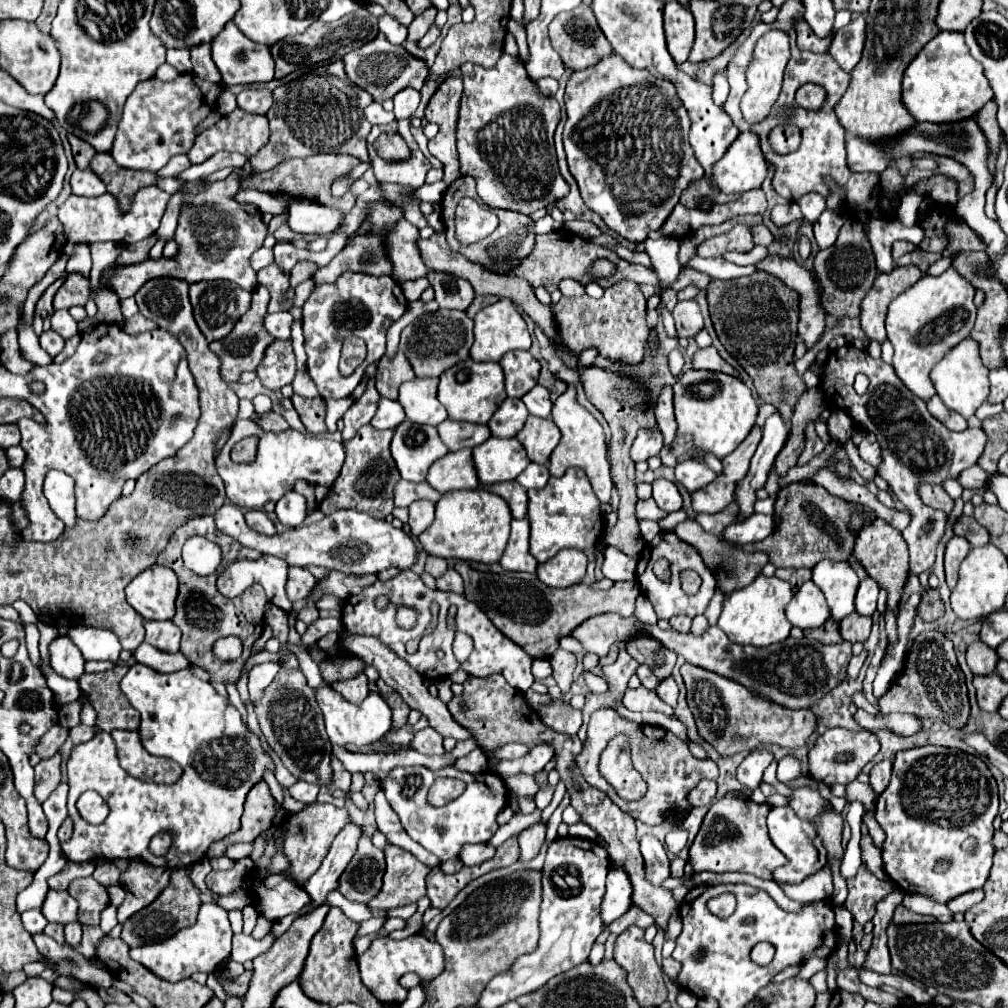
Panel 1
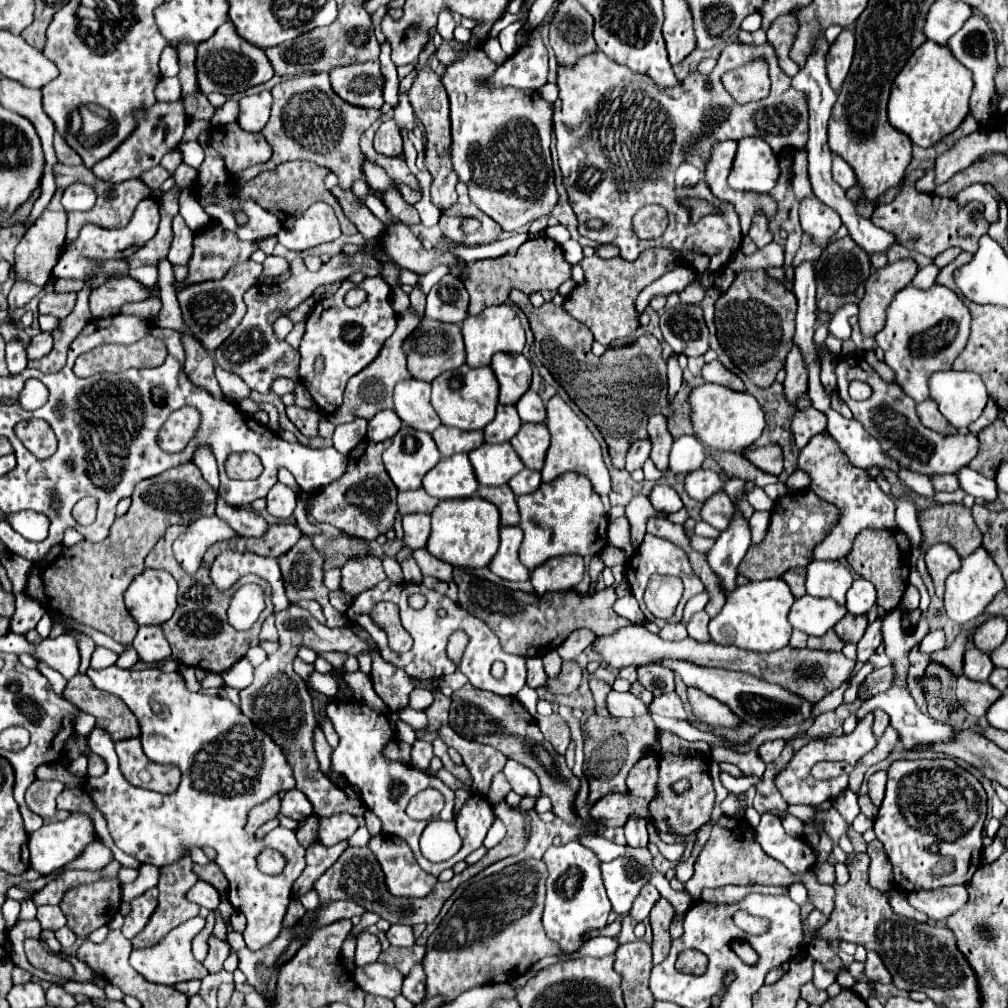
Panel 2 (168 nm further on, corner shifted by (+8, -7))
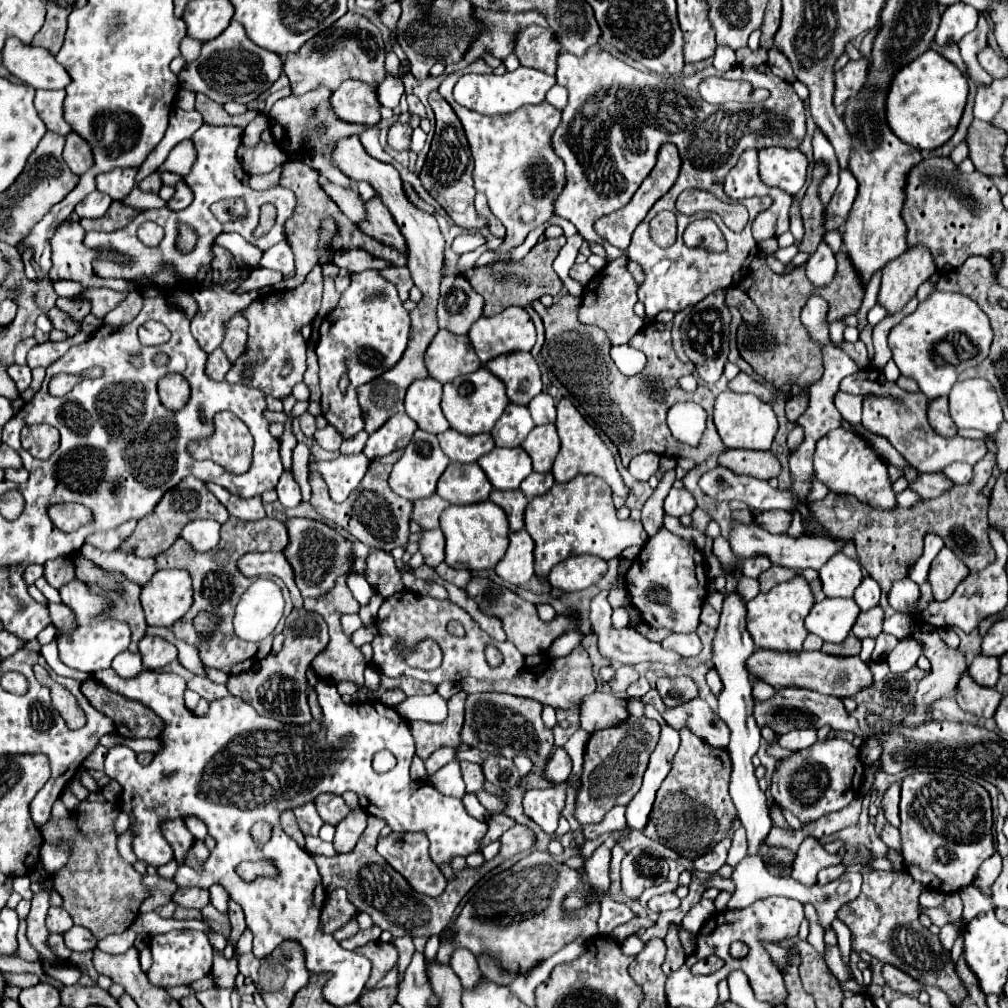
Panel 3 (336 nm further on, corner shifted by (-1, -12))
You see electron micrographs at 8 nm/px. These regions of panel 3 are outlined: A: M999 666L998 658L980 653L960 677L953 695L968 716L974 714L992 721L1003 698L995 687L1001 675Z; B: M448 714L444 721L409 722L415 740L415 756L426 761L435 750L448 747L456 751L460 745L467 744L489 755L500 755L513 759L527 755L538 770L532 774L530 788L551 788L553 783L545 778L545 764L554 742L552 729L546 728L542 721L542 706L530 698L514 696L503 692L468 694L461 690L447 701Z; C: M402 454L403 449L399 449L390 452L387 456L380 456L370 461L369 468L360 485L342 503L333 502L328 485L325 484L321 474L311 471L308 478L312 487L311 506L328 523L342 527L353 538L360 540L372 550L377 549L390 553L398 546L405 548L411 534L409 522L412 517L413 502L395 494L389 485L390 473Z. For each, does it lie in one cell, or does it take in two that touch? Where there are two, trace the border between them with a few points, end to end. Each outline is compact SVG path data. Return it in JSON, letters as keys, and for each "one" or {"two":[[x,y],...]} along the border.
{"A":{"two":[[966,671],[980,685],[994,687]]},"B":{"two":[[469,694],[464,703],[464,719],[460,735],[463,742]]},"C":"one"}

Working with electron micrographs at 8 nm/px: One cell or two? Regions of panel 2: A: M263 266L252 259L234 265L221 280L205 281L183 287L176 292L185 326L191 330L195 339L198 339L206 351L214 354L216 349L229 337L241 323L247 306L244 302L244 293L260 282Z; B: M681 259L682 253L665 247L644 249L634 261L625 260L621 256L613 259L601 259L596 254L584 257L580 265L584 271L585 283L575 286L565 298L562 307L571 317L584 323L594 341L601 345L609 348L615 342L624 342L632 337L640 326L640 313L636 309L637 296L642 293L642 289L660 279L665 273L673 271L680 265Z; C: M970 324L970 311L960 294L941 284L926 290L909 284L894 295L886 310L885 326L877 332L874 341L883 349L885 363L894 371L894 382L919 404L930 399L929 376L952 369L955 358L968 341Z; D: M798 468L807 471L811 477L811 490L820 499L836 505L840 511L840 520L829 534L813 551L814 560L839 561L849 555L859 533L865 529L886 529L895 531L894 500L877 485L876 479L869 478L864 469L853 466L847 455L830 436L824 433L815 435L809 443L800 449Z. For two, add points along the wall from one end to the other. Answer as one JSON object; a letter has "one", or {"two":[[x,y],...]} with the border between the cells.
{"A":"one","B":"one","C":"one","D":"one"}

